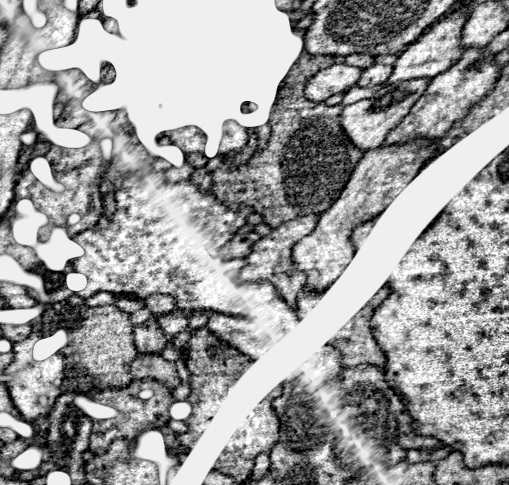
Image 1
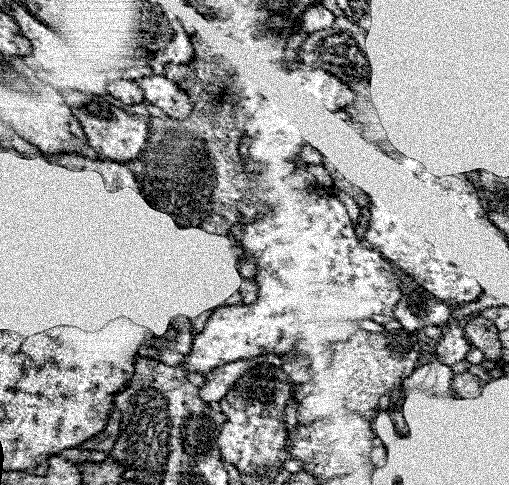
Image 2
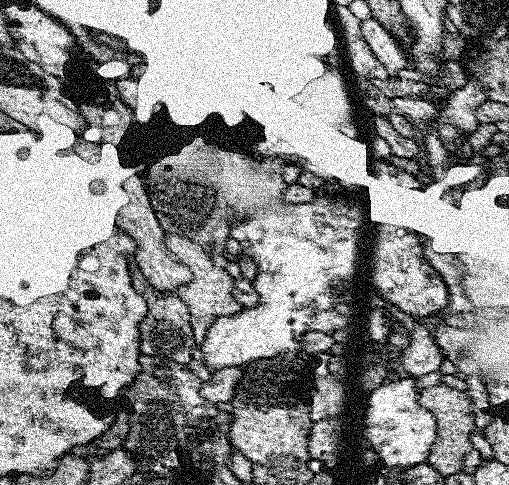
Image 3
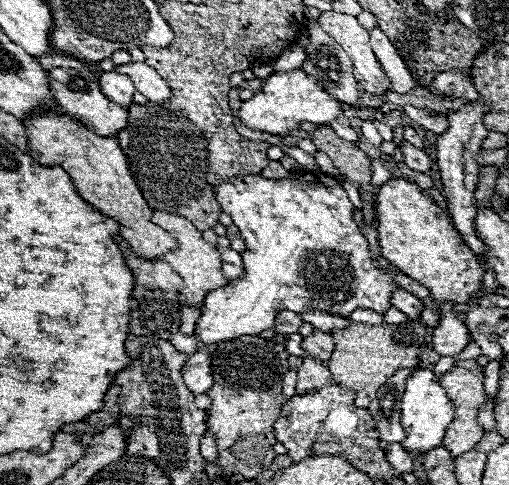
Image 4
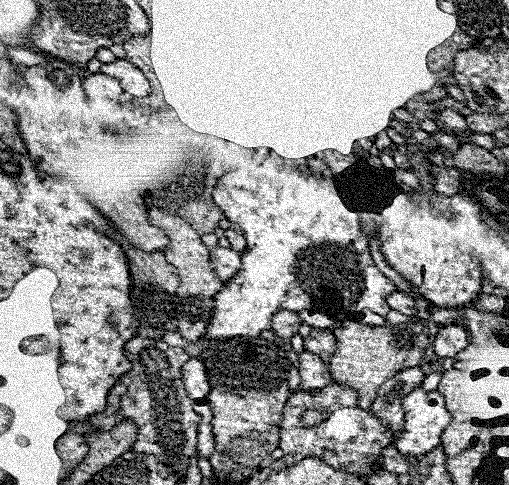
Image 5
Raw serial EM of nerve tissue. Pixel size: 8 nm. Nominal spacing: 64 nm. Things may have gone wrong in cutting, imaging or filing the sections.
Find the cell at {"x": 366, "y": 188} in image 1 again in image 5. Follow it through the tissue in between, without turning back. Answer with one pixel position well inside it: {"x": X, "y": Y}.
{"x": 60, "y": 141}

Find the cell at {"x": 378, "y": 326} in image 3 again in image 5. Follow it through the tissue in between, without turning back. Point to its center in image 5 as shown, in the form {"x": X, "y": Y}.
{"x": 399, "y": 301}

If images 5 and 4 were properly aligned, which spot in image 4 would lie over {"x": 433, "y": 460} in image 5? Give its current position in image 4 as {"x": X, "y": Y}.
{"x": 426, "y": 458}

